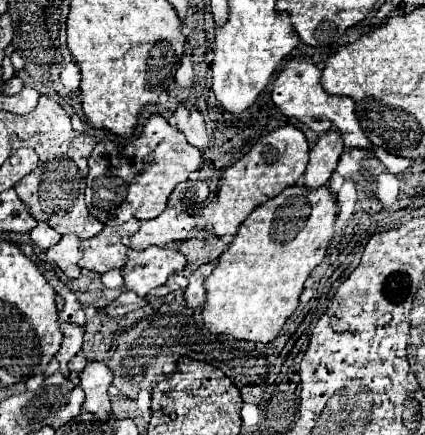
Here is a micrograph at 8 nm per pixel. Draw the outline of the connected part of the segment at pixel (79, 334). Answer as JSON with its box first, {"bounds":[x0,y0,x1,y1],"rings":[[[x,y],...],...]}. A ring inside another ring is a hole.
{"bounds":[55,324,83,376],"rings":[[[61,324],[61,330],[63,330],[63,344],[61,344],[61,350],[55,354],[55,358],[59,360],[61,364],[61,372],[67,376],[69,370],[67,370],[67,362],[81,352],[81,344],[83,344],[83,328],[77,326],[77,324]]]}

